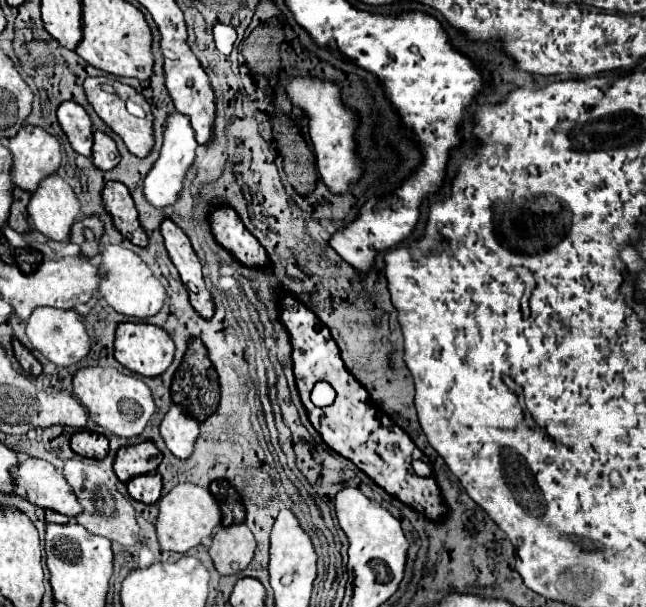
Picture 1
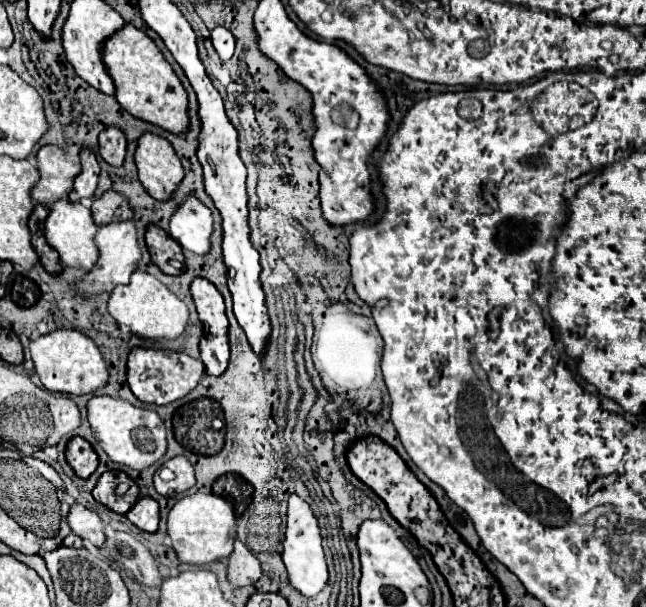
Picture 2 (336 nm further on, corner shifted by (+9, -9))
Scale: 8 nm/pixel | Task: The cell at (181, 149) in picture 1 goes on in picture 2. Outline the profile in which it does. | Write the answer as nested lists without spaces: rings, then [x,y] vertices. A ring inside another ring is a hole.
[[[188,198],[170,220],[170,236],[180,242],[184,250],[208,254],[212,224],[212,212],[198,198]]]

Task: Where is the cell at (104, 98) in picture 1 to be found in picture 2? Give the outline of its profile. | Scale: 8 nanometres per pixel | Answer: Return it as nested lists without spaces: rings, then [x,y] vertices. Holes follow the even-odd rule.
[[[144,134],[134,154],[140,182],[146,192],[164,202],[170,200],[184,178],[184,166],[172,144],[156,134]]]

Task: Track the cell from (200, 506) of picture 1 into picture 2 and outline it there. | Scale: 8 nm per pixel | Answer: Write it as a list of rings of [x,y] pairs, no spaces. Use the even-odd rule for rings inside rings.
[[[190,494],[180,498],[168,514],[168,534],[178,558],[188,564],[208,564],[228,558],[236,540],[234,508],[214,494]]]

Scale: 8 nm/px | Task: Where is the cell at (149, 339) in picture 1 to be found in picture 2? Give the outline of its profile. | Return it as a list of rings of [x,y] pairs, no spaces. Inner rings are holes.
[[[134,348],[128,356],[128,386],[140,402],[146,404],[172,404],[174,400],[192,392],[202,374],[204,362],[190,358],[188,354],[174,350],[152,350],[152,348]]]

